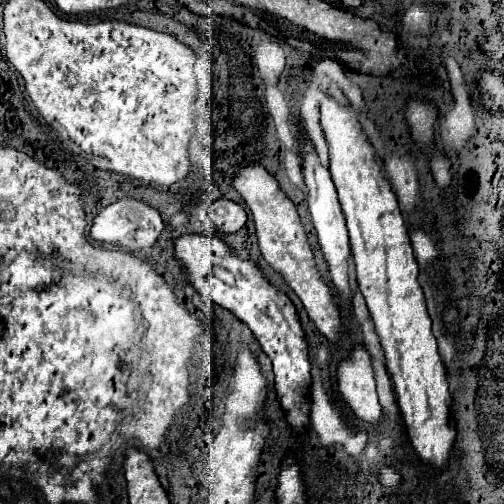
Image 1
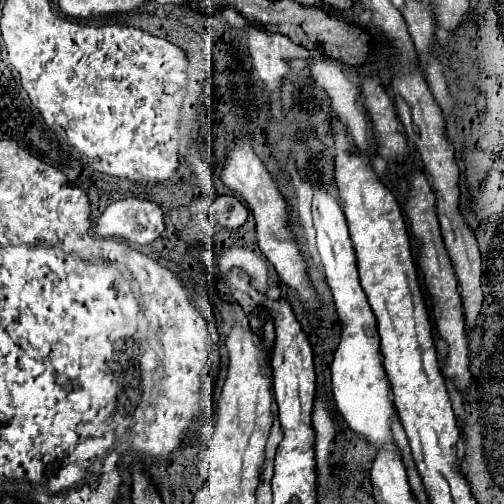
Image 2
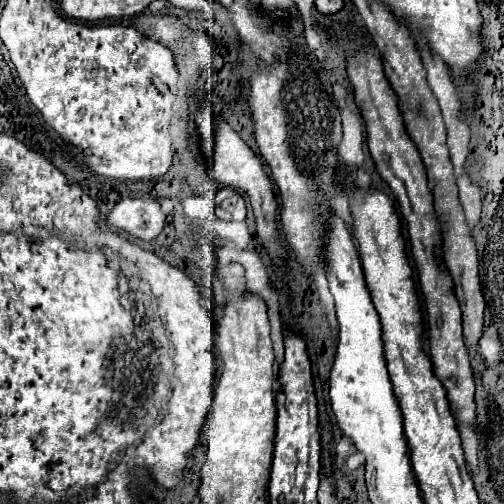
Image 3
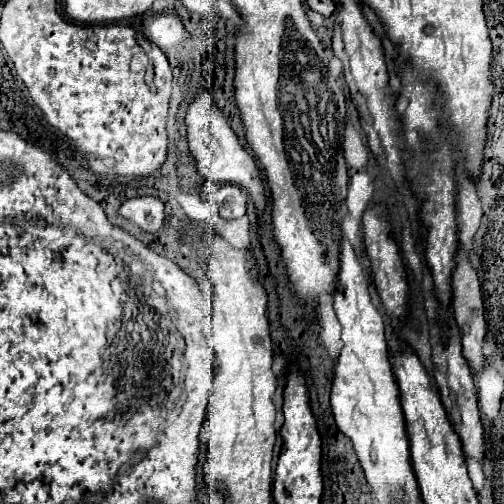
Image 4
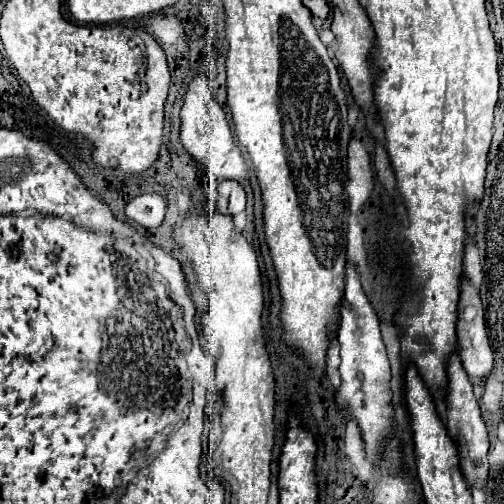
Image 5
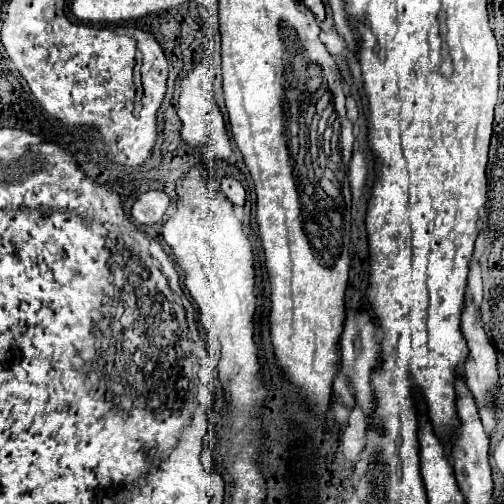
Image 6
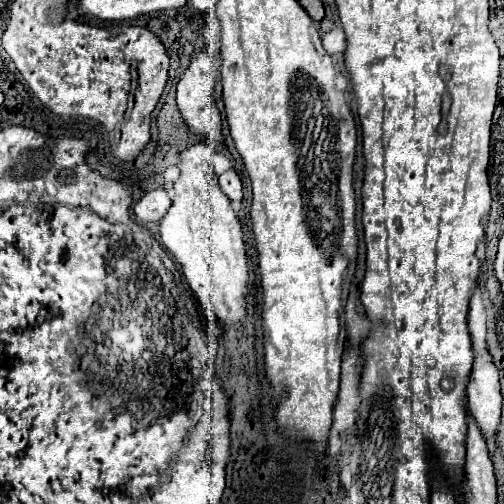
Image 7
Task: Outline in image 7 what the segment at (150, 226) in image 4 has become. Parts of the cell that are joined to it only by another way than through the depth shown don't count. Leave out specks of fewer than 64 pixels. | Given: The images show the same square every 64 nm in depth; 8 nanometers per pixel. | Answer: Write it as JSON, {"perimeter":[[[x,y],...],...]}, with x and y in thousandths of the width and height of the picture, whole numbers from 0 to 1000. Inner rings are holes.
{"perimeter":[[[325,373],[302,377],[278,393],[278,401],[266,409],[266,425],[278,440],[317,440],[325,425],[333,421],[341,397]]]}

